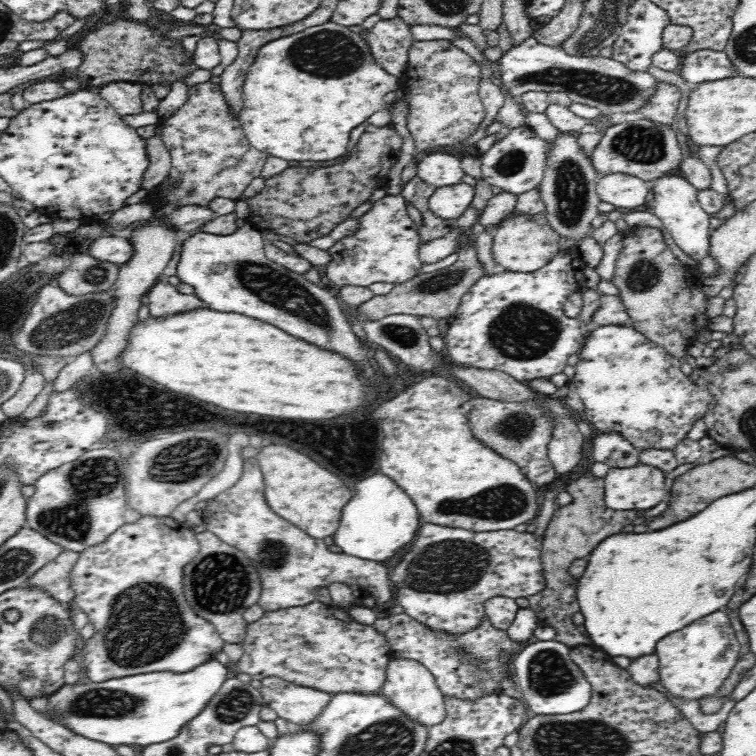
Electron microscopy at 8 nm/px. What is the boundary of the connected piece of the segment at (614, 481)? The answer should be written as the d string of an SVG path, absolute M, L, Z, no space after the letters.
M650 464L611 468L604 479L604 500L612 511L644 510L666 498L668 473Z

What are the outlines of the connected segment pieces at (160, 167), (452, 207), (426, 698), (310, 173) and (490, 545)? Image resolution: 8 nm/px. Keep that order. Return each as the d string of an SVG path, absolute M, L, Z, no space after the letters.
M154 135L145 140L146 154L149 160L148 168L141 178L139 188L142 190L151 190L157 187L170 173L172 168L172 159L168 149L160 140L160 137Z
M466 182L436 187L430 196L428 206L434 214L444 219L458 219L470 206L475 194L475 187Z
M392 656L387 662L384 684L381 686L380 692L386 695L394 706L404 711L404 714L423 725L431 727L444 720L447 715L445 696L436 683L436 677L418 660Z
M391 125L368 126L354 154L344 164L328 168L286 168L281 174L266 179L261 192L247 200L252 213L246 222L266 237L292 242L309 243L330 234L354 208L367 202L374 190L388 185L388 175L396 164L400 147L400 135Z
M422 524L418 527L410 550L392 568L390 580L396 588L396 600L405 613L420 621L428 630L446 636L460 636L472 632L484 622L486 600L494 596L528 598L542 592L546 581L541 563L541 538L530 533L512 530L474 532L463 528L450 528L437 524Z

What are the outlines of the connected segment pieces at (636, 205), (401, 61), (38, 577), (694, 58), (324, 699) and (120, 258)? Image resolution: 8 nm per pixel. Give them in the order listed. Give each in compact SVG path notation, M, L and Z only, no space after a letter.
M615 173L599 177L595 189L601 201L610 202L619 210L629 211L647 207L646 196L650 185L640 178Z
M400 15L383 19L371 30L363 32L364 39L376 63L386 72L400 77L407 67L412 34Z
M64 549L54 560L40 568L30 580L28 587L42 587L50 592L52 598L66 606L70 604L74 591L72 590L69 572L78 558L78 552Z
M700 50L682 59L681 66L676 72L686 83L702 84L740 75L740 71L734 67L734 63L725 52Z
M280 677L261 680L263 704L294 725L310 725L330 702L327 692L289 683Z
M106 234L96 239L89 248L89 254L96 259L114 264L128 264L136 254L129 238Z

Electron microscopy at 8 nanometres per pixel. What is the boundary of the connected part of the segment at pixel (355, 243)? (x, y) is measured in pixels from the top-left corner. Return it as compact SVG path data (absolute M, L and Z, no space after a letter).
M388 193L371 204L371 208L357 218L358 227L327 250L330 260L325 266L326 278L339 289L343 286L368 287L374 282L403 283L415 277L422 266L417 224L407 213L404 196Z

